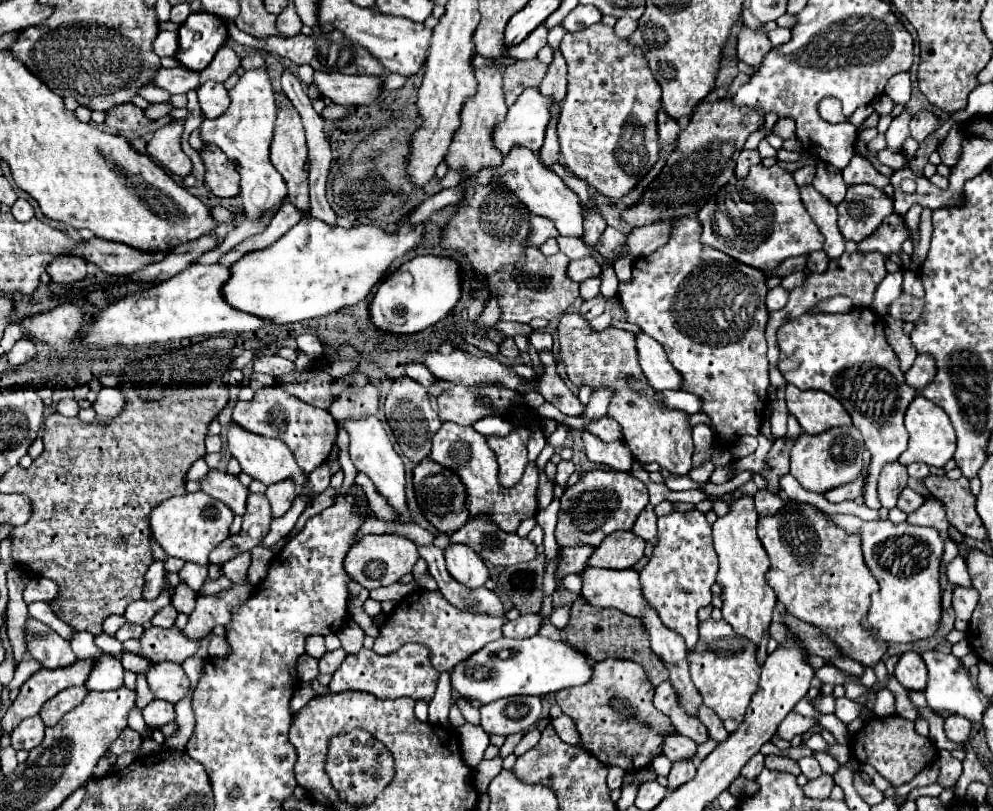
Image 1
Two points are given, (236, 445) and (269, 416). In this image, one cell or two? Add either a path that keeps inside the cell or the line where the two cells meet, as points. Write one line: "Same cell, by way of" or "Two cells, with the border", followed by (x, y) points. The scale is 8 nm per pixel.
Two cells, with the border (233, 420), (246, 429), (246, 431), (283, 441), (294, 454), (296, 463), (307, 474)

